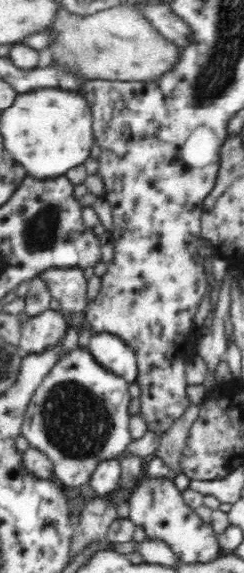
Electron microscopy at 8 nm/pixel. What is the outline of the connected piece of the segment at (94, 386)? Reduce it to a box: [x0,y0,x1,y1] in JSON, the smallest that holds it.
[22,348,129,492]

